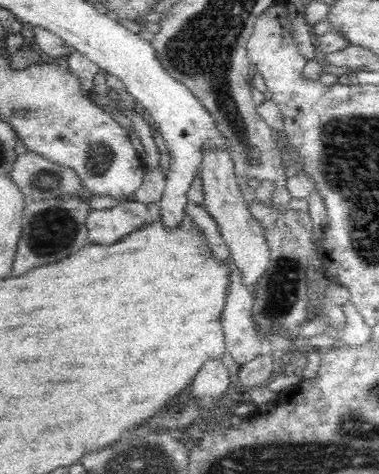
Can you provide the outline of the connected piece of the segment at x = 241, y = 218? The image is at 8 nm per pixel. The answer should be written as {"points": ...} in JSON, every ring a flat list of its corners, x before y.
{"points":[[207,148,202,161,202,187,206,211,218,224,220,233,232,255,232,262,238,266,242,276,242,283,254,294,258,281,262,279,264,271,270,265,270,246,266,243,266,236,262,232,262,225,252,216,246,199,240,191,240,180,234,172,234,160,227,150,212,150]]}

